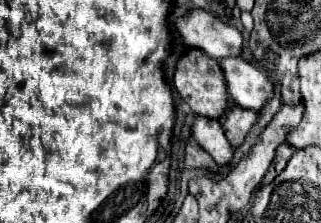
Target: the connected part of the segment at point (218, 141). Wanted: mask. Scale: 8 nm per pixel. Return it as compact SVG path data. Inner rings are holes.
M196 116L192 132L194 132L196 142L216 160L218 166L228 166L230 164L230 160L234 156L234 150L232 150L230 142L226 140L222 124L218 120Z

